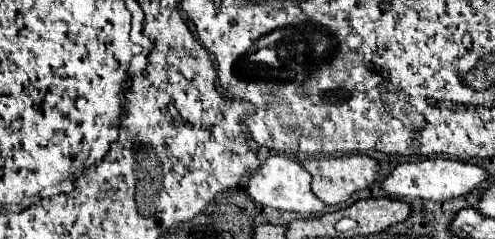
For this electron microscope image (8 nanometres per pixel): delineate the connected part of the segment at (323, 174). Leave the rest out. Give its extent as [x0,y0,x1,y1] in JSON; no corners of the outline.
[303,154,379,204]

